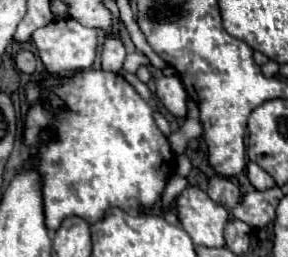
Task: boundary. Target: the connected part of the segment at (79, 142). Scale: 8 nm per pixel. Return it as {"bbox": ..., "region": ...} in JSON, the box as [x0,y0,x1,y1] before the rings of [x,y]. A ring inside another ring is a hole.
{"bbox":[24,68,176,232],"region":[[[90,68],[62,82],[48,78],[46,86],[56,88],[56,92],[64,98],[68,110],[58,110],[50,106],[32,106],[26,116],[24,144],[30,148],[32,154],[40,156],[38,170],[42,174],[44,214],[48,230],[50,232],[58,230],[62,220],[68,216],[80,216],[90,224],[94,224],[104,216],[108,208],[120,208],[132,216],[140,214],[146,208],[152,208],[156,200],[160,200],[170,176],[176,170],[176,154],[172,152],[166,136],[156,126],[152,108],[116,72]],[[42,130],[56,130],[56,140],[40,144],[38,134]]]}

